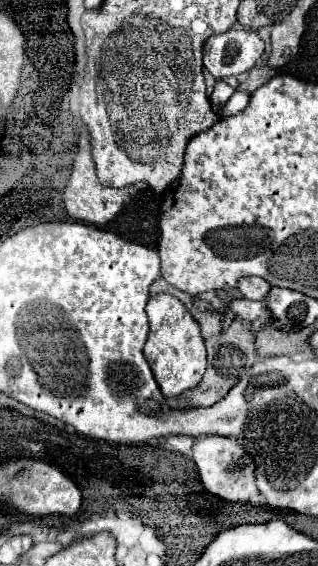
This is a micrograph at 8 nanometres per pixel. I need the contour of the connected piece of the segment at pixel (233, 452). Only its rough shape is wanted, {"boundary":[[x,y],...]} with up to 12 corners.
{"boundary":[[222,435],[194,447],[200,481],[218,499],[258,495],[254,459]]}

